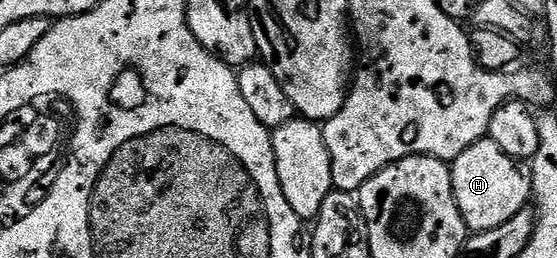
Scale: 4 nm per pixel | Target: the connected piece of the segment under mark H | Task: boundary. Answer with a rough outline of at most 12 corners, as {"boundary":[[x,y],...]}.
{"boundary":[[487,137],[452,160],[470,232],[522,211],[533,177]]}

